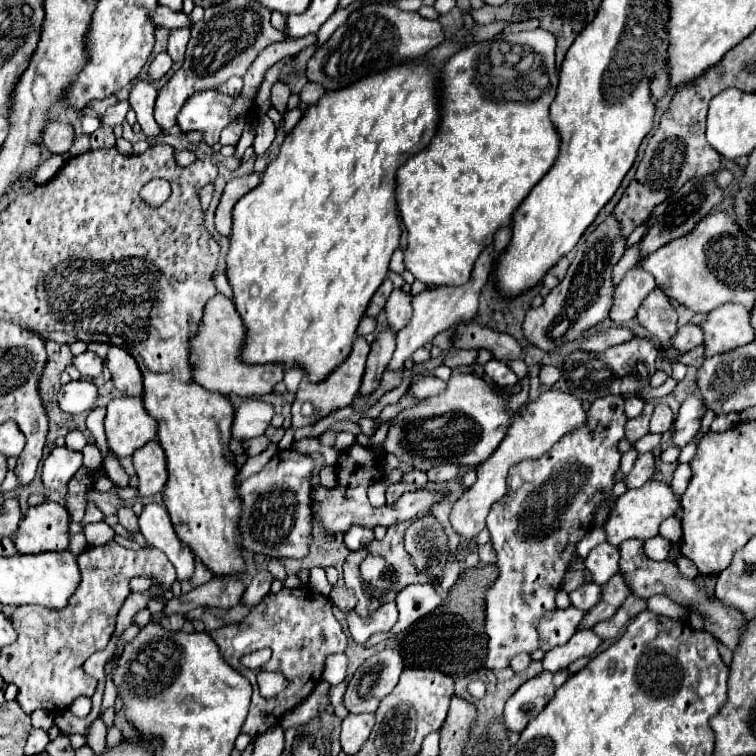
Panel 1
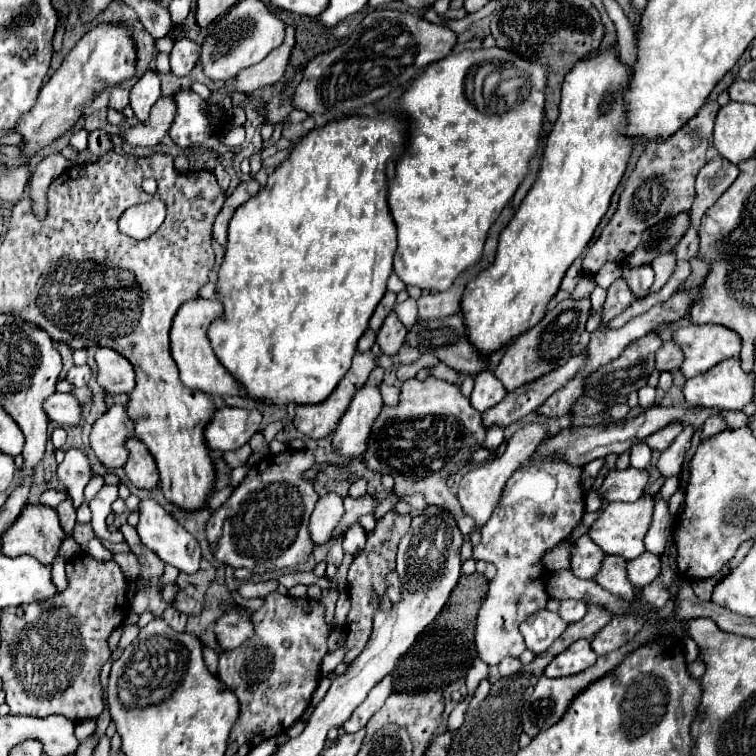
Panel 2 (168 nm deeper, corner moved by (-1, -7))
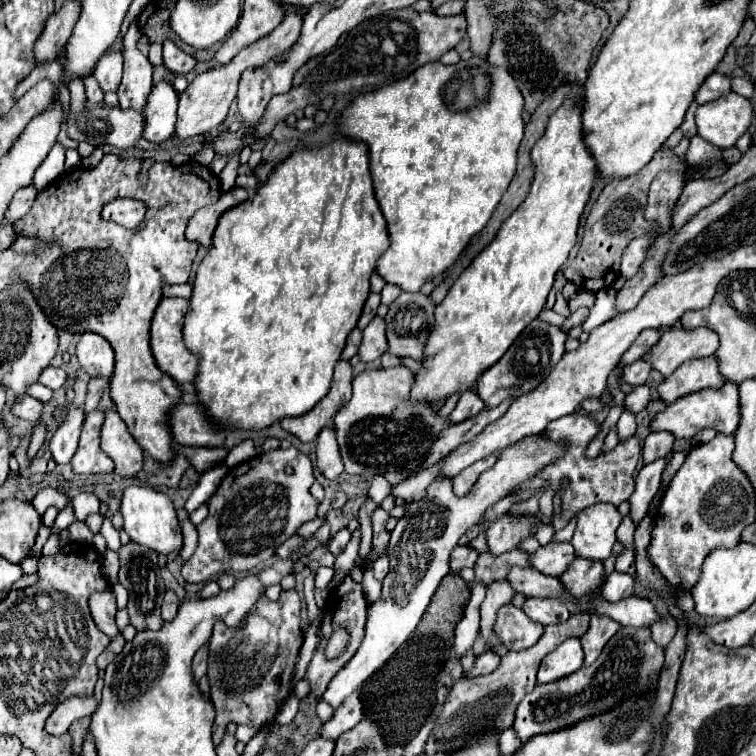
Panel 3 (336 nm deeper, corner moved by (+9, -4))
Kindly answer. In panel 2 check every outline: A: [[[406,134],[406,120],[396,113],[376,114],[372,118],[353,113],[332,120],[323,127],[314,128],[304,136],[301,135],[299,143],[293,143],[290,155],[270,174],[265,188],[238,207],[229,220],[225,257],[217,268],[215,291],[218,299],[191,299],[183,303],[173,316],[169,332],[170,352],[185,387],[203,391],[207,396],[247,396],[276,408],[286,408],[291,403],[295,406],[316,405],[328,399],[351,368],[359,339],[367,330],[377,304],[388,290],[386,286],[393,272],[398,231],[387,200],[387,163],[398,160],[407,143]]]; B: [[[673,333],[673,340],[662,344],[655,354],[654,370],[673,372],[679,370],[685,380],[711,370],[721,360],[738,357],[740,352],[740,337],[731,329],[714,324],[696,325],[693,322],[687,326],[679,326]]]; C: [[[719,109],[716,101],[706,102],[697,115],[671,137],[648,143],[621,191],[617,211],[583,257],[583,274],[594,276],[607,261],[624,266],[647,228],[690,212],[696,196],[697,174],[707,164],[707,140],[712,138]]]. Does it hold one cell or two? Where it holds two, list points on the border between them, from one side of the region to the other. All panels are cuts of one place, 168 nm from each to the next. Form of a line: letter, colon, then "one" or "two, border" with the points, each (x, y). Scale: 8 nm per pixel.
A: two, border (218, 299), (222, 311), (206, 328), (206, 337), (220, 364), (242, 386), (244, 395)
B: two, border (671, 341), (682, 351), (683, 357), (678, 366), (679, 369)
C: one

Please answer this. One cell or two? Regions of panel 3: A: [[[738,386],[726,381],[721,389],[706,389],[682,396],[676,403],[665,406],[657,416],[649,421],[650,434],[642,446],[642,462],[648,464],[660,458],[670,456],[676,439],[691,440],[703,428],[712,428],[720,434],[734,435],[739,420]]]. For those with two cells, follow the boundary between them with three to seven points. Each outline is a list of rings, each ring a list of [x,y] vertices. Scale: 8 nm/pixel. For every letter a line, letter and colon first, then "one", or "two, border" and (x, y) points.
A: two, border (651, 432), (666, 430), (675, 439)

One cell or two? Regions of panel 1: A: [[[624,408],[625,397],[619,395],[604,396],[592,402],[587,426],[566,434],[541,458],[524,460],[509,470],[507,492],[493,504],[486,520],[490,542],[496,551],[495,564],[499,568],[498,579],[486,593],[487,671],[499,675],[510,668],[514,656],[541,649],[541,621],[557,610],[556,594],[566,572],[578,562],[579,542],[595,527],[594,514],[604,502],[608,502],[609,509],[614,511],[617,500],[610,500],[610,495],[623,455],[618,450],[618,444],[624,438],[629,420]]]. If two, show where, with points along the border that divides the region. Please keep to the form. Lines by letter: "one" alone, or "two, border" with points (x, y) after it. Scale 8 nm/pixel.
A: one

